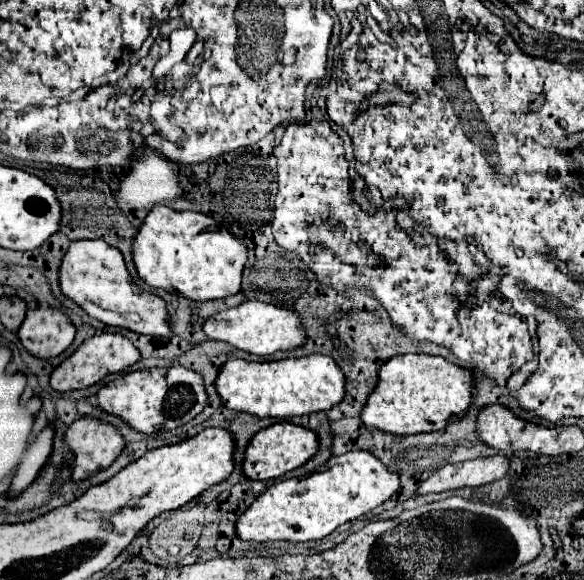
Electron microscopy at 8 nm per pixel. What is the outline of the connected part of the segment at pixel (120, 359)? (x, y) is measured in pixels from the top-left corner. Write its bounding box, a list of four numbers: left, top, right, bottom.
[51,333,141,391]

